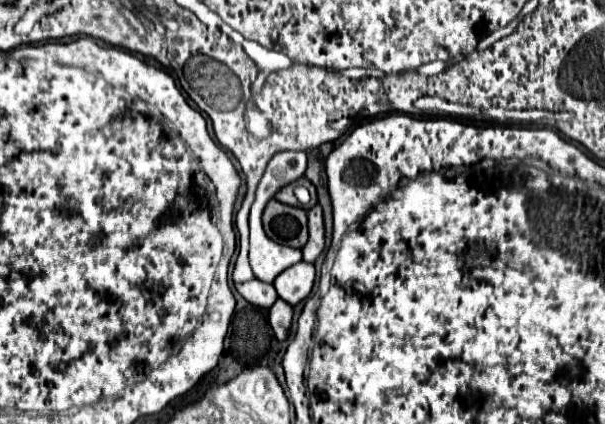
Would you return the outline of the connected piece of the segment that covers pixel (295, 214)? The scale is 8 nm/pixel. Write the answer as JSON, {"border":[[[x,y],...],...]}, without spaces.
{"border":[[[271,199],[263,211],[263,227],[281,245],[301,249],[307,243],[307,211],[303,207],[289,207]]]}

